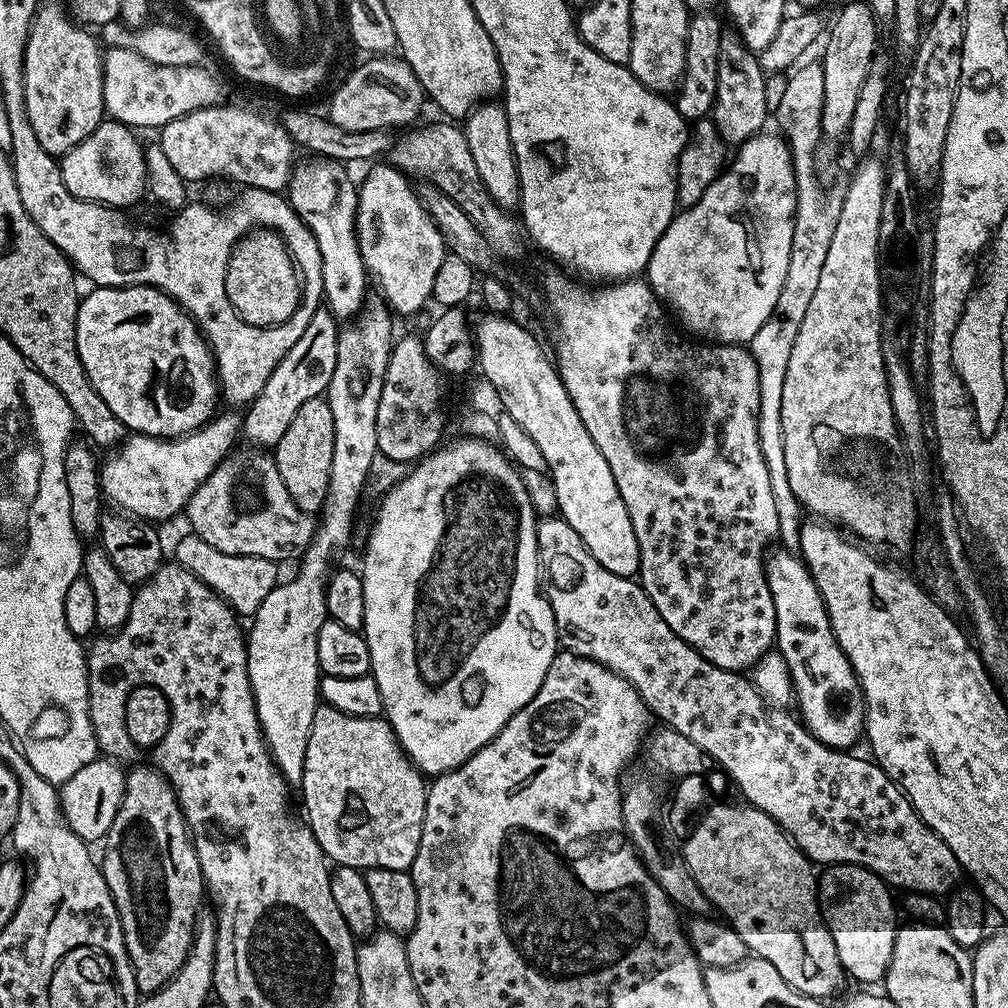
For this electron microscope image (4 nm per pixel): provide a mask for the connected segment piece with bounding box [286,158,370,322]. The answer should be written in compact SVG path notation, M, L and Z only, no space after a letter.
M308 158L305 164L297 163L288 180L286 199L297 214L304 219L304 225L314 234L318 250L322 254L323 299L337 321L351 321L359 316L364 307L364 290L370 277L360 257L360 247L356 237L356 211L358 210L357 185L352 185L348 172L339 160Z

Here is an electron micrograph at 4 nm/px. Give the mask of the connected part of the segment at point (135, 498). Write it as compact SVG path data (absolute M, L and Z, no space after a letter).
M236 410L228 411L232 412L221 411L215 418L186 436L161 438L129 435L109 455L112 457L105 464L103 461L99 469L103 495L107 499L109 496L117 504L117 509L144 522L168 520L179 512L181 515L188 507L188 499L196 493L198 486L202 486L202 482L206 482L206 478L210 478L210 474L214 474L218 465L233 451L232 443L236 436L238 440L241 435L241 413Z

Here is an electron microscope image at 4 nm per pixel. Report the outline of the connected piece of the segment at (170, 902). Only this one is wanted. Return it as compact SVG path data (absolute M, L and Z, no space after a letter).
M152 766L148 768L136 768L133 772L129 771L124 777L124 797L118 806L118 814L114 814L114 822L110 826L108 835L102 841L104 847L104 860L102 856L102 867L104 869L104 877L106 878L106 886L110 886L110 894L116 903L118 910L118 918L122 922L122 934L124 935L124 946L126 954L132 963L132 970L136 975L136 987L141 993L151 994L163 988L177 970L184 965L188 952L192 948L192 934L196 930L196 922L201 915L200 899L203 901L206 896L204 887L204 875L198 866L198 854L196 848L192 844L192 837L188 831L188 824L184 820L183 814L180 812L180 803L176 797L176 791L172 788L172 783L160 773L159 768Z

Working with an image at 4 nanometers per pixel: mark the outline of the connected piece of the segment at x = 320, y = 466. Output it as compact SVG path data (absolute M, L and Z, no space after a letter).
M310 398L298 409L294 422L274 446L274 459L290 498L303 512L319 513L330 486L330 464L334 462L334 414L330 414L327 399Z

